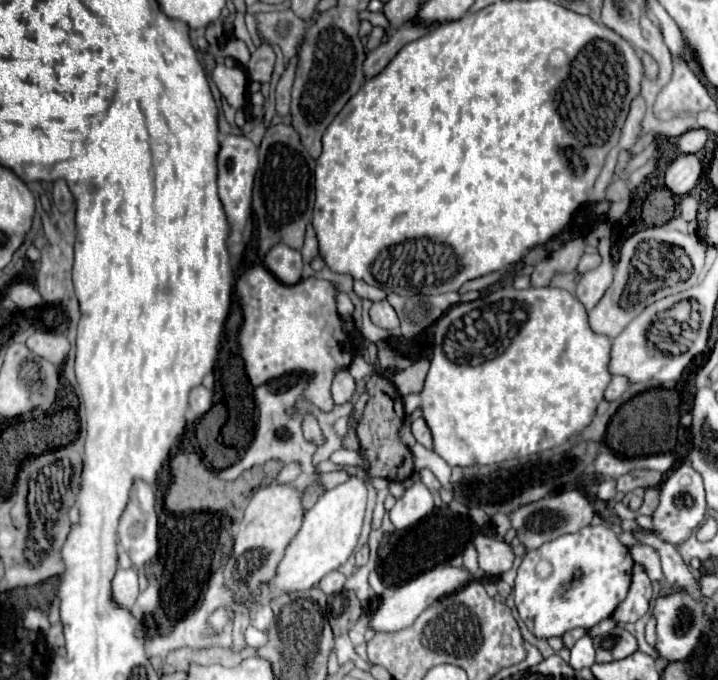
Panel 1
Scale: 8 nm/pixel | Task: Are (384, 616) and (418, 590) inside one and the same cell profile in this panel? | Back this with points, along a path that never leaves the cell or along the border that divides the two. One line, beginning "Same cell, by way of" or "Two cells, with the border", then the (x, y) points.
Same cell, by way of (399, 599)

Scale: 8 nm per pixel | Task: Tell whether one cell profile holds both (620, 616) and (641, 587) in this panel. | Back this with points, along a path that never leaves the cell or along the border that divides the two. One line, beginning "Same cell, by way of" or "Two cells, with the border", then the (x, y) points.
Same cell, by way of (625, 608)

